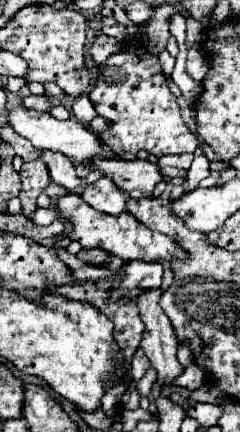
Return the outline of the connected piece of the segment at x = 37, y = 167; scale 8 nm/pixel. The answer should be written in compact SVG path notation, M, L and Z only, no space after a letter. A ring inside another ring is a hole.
M32 161L32 163L24 163L22 171L20 171L20 179L22 179L22 191L20 191L20 201L22 201L22 213L26 217L32 217L36 207L36 199L38 195L48 187L50 183L50 175L48 175L48 167L42 161Z

